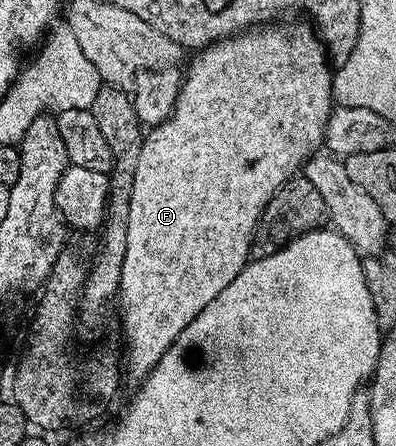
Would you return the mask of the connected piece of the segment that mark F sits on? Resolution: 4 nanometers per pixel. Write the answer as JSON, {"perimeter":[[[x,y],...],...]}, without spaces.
{"perimeter":[[[269,22],[263,26],[247,29],[235,36],[229,36],[227,40],[220,40],[217,44],[210,44],[207,48],[197,51],[196,56],[189,66],[188,72],[183,73],[182,83],[180,85],[180,93],[178,94],[178,102],[175,110],[170,114],[168,120],[147,129],[144,141],[142,142],[142,150],[138,150],[138,166],[134,166],[134,186],[130,194],[130,214],[128,215],[128,229],[126,230],[126,254],[122,262],[122,278],[120,279],[120,294],[118,297],[118,316],[120,312],[120,320],[124,323],[124,336],[128,339],[128,368],[126,364],[126,372],[136,379],[136,382],[143,381],[144,377],[149,376],[154,370],[154,366],[162,358],[162,354],[166,354],[166,350],[170,350],[170,346],[182,334],[182,330],[186,330],[186,326],[190,326],[190,322],[194,322],[194,318],[198,318],[198,314],[202,314],[202,310],[206,310],[206,306],[210,306],[210,302],[214,302],[214,298],[218,298],[218,294],[222,294],[222,290],[226,290],[226,286],[230,286],[230,282],[234,282],[234,278],[238,278],[238,274],[250,262],[252,256],[252,237],[256,234],[256,223],[260,220],[260,215],[264,212],[264,208],[270,202],[270,198],[274,198],[274,194],[283,186],[287,180],[292,179],[303,169],[304,165],[321,151],[324,144],[324,135],[326,134],[326,126],[328,119],[334,107],[334,97],[332,95],[332,77],[334,68],[331,63],[326,62],[326,52],[322,47],[322,41],[311,27],[308,28],[291,28],[288,24],[280,24]]]}

